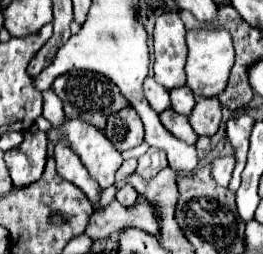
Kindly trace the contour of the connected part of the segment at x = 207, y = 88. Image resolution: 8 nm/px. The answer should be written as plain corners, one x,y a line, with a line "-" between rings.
202,28
202,30
188,30
186,34
188,42
188,62
186,62
186,74
188,74
188,86
192,88
196,98
212,98
218,96
228,82
230,68
234,64
234,48
232,48
232,36
226,28

